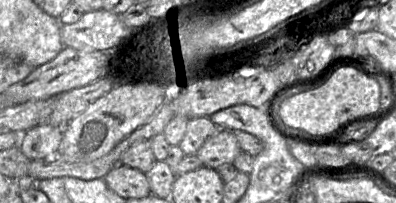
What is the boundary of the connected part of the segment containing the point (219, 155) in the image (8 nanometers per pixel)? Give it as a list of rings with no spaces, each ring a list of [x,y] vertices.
[[[219,129],[208,137],[196,156],[202,161],[203,166],[217,169],[225,163],[232,163],[241,152],[235,135],[226,129]]]

